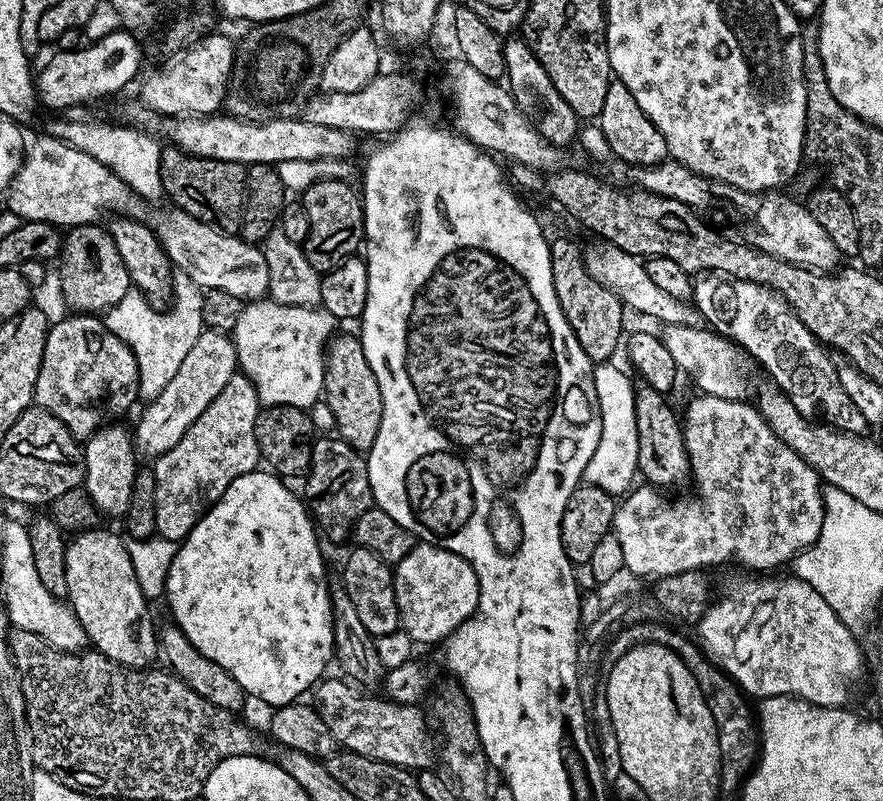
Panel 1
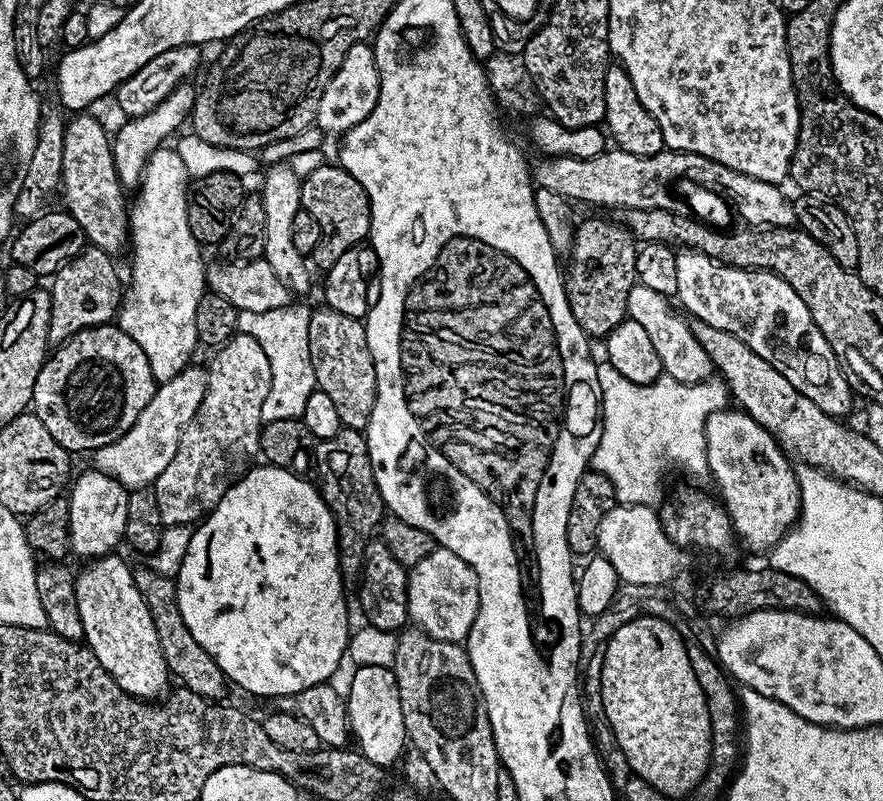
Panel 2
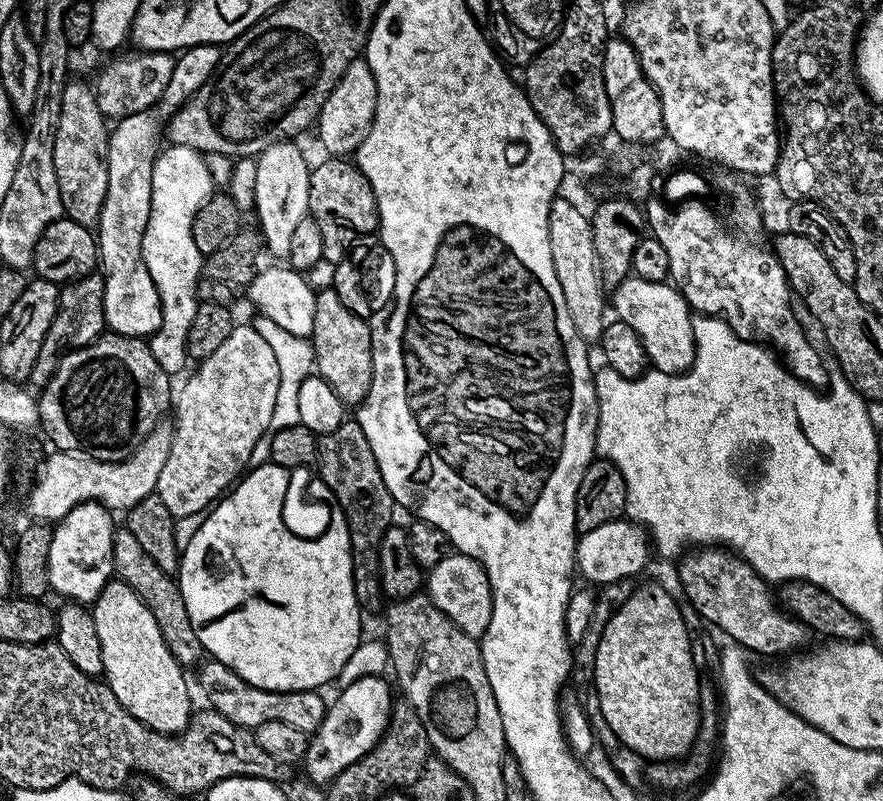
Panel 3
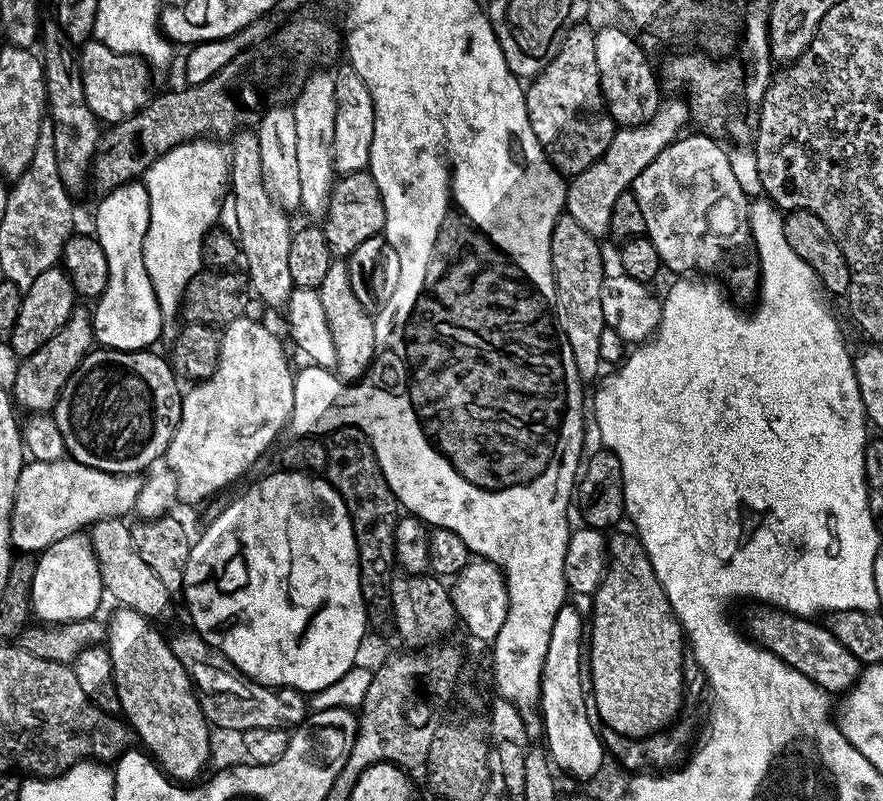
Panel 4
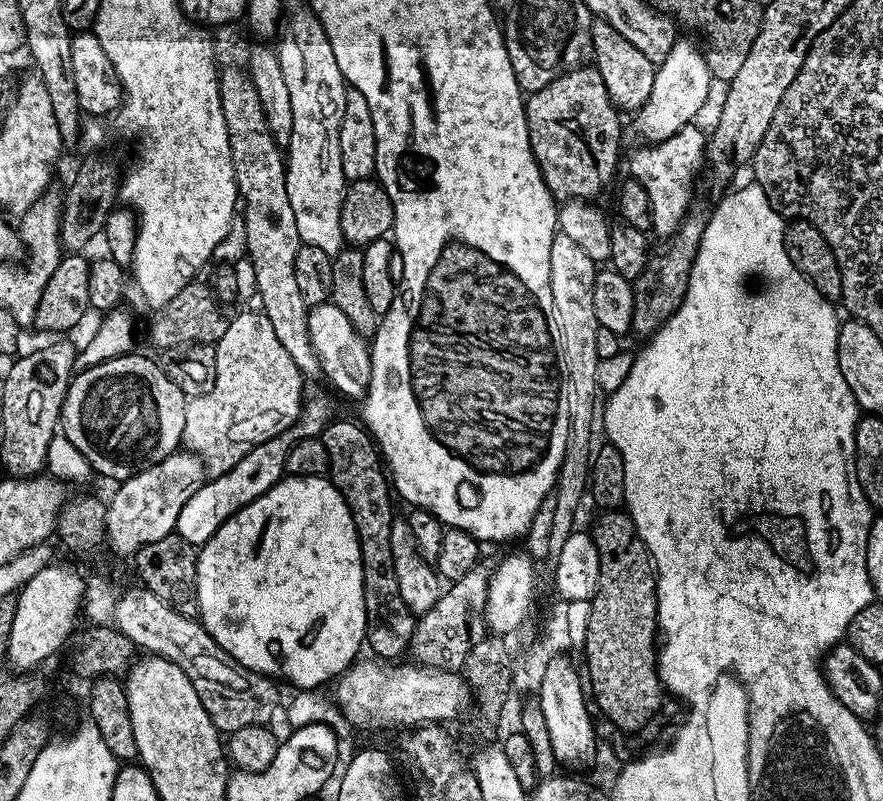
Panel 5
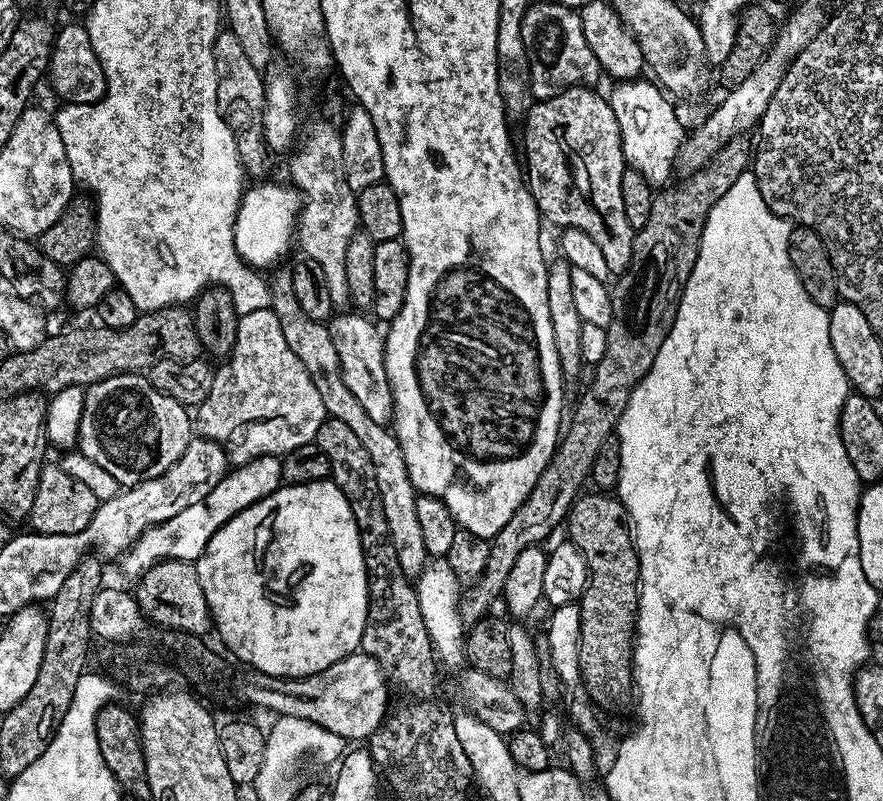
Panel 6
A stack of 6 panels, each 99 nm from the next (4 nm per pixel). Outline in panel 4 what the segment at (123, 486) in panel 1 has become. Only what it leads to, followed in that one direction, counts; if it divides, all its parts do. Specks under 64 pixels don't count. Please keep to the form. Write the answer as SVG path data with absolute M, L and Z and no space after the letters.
M83 531L74 532L54 542L49 548L35 557L36 569L34 570L31 615L37 621L49 624L69 624L75 620L90 620L97 615L100 608L100 599L105 599L102 574L98 570L98 558L92 549L91 539Z

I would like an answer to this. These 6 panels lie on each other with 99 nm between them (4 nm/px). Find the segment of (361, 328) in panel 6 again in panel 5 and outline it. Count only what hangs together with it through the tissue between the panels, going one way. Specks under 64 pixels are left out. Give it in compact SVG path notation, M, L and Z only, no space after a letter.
M331 302L314 304L308 309L308 329L314 354L318 354L323 379L328 379L344 396L363 397L370 386L372 353L370 344L354 328L342 310Z

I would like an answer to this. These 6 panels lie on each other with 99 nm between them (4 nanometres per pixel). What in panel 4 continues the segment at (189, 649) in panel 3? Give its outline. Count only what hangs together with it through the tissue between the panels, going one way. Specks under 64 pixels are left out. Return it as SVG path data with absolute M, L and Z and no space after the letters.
M106 518L95 521L90 528L92 549L98 558L98 570L102 574L104 591L113 596L117 605L134 610L154 620L166 617L171 608L174 594L166 590L161 580L146 566L142 554L138 554L138 546L134 546L131 527L120 518Z

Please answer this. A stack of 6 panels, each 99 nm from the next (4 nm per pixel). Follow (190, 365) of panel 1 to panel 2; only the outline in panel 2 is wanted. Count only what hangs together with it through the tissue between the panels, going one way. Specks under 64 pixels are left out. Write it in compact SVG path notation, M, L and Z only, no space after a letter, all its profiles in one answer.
M195 366L186 367L174 378L163 381L157 387L154 398L146 402L142 414L138 414L138 422L134 422L134 426L130 426L122 438L91 453L91 467L107 476L113 476L121 486L129 490L155 485L158 474L162 474L162 470L166 470L166 466L170 466L170 461L174 459L174 450L178 450L178 442L194 418L206 394L207 385L207 371Z

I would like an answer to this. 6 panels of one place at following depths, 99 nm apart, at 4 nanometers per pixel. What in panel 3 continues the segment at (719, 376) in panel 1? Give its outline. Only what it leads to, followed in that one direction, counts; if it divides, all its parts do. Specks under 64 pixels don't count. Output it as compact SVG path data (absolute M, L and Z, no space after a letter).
M629 274L611 296L610 308L616 311L615 319L634 330L655 371L679 374L692 367L696 357L696 343L690 323L690 309L671 283L646 282L646 278Z

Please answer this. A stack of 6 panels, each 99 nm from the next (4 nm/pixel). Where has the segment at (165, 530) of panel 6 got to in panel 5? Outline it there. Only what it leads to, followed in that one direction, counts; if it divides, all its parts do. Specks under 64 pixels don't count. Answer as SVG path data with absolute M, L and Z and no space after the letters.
M311 398L305 399L300 409L300 417L296 419L295 424L282 434L254 446L254 450L250 450L250 454L246 454L246 458L242 458L238 466L230 466L230 470L226 470L220 476L205 479L203 486L194 490L194 494L190 494L190 502L186 502L186 506L182 506L182 514L178 514L175 535L194 546L205 544L235 512L269 492L282 479L290 446L298 440L305 440L308 436L319 436L329 420L326 405L315 404Z

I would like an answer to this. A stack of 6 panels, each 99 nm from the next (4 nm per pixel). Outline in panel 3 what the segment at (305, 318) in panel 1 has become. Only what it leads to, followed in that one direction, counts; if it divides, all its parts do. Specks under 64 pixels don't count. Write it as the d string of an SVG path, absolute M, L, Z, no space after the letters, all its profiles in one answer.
M257 315L255 319L252 322L253 328L269 343L270 350L273 351L274 358L277 359L279 386L278 398L275 399L274 413L270 418L270 426L264 432L262 438L258 440L257 445L254 446L254 453L250 454L248 465L251 469L271 461L270 449L273 446L274 434L280 430L288 429L290 426L300 424L301 414L298 411L298 392L301 390L302 383L309 379L310 375L308 374L310 372L312 374L315 367L314 350L311 341L307 337L290 334L288 330L283 330L282 326L278 326L276 322L272 322L265 316Z

